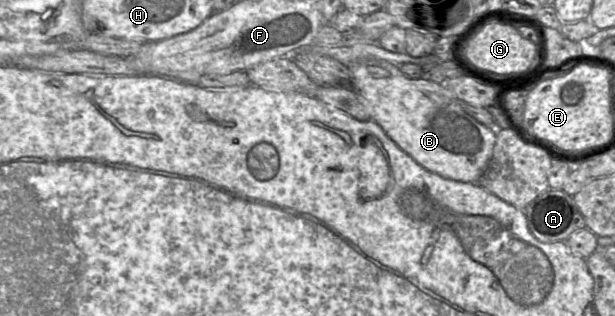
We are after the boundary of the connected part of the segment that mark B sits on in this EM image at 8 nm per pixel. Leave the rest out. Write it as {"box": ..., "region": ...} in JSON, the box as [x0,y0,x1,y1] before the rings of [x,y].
{"box":[350,58,496,183],"region":[[[371,58],[364,59],[358,61],[356,63],[350,64],[350,73],[351,80],[350,86],[354,89],[357,95],[360,98],[361,103],[364,108],[367,110],[370,120],[376,122],[386,133],[386,135],[405,153],[411,156],[419,165],[428,171],[438,174],[444,178],[460,181],[463,183],[477,183],[481,176],[486,171],[489,166],[490,159],[492,158],[493,149],[496,143],[496,132],[488,128],[487,126],[481,124],[476,119],[468,115],[462,108],[460,103],[464,103],[459,101],[452,92],[450,92],[447,88],[443,87],[441,84],[430,81],[428,79],[420,78],[420,79],[412,79],[404,75],[398,65],[395,65],[391,62]]]}

